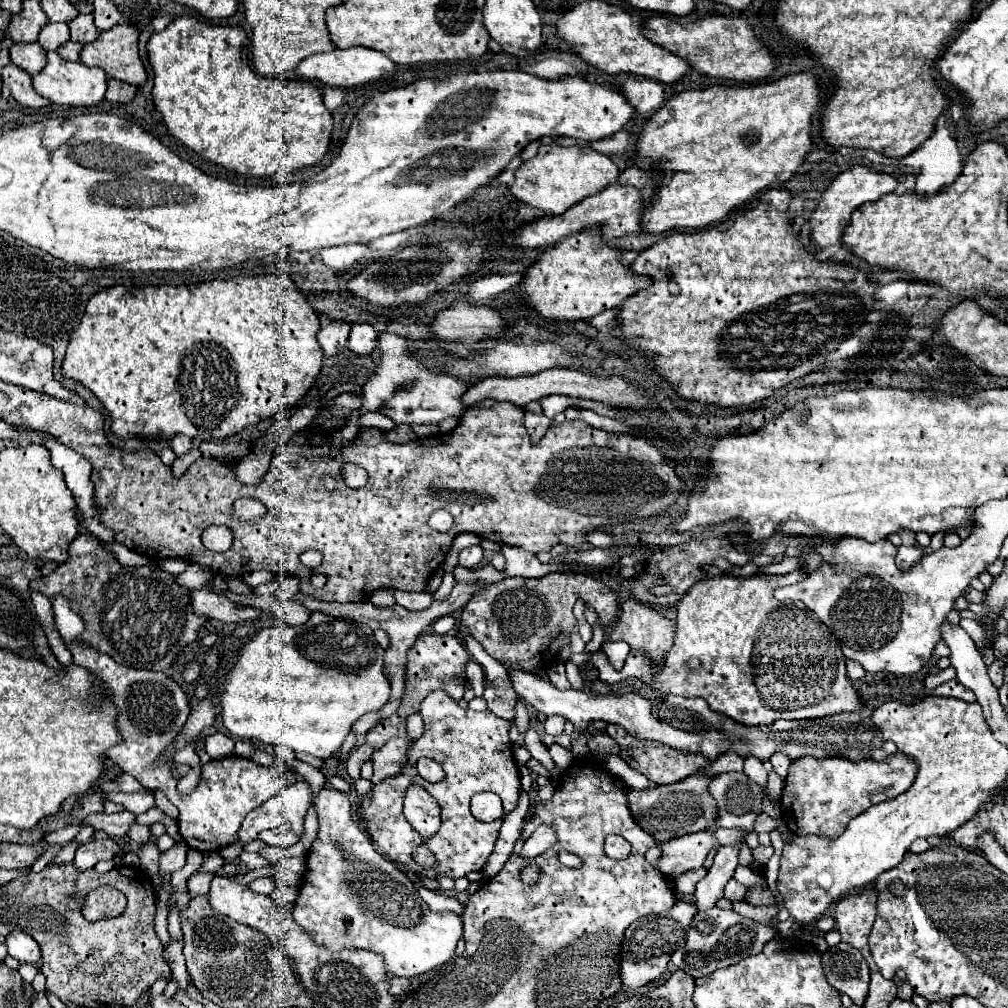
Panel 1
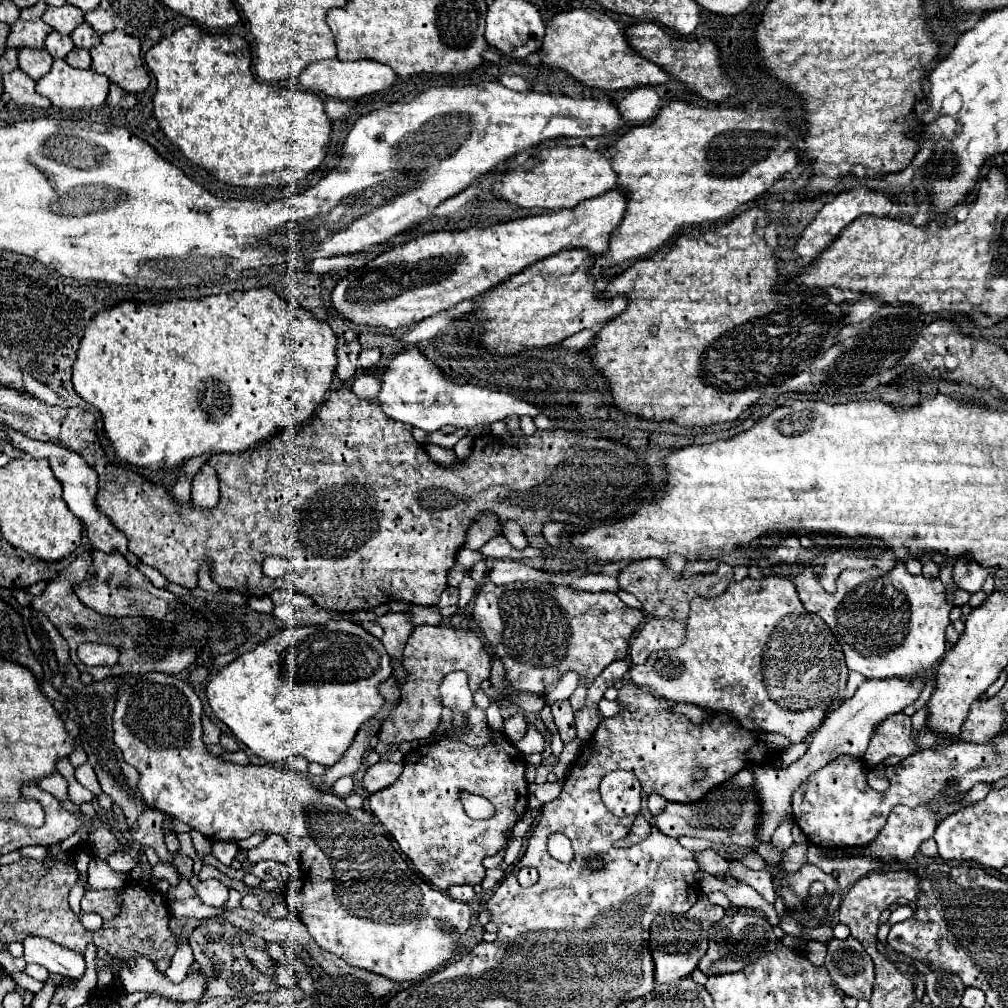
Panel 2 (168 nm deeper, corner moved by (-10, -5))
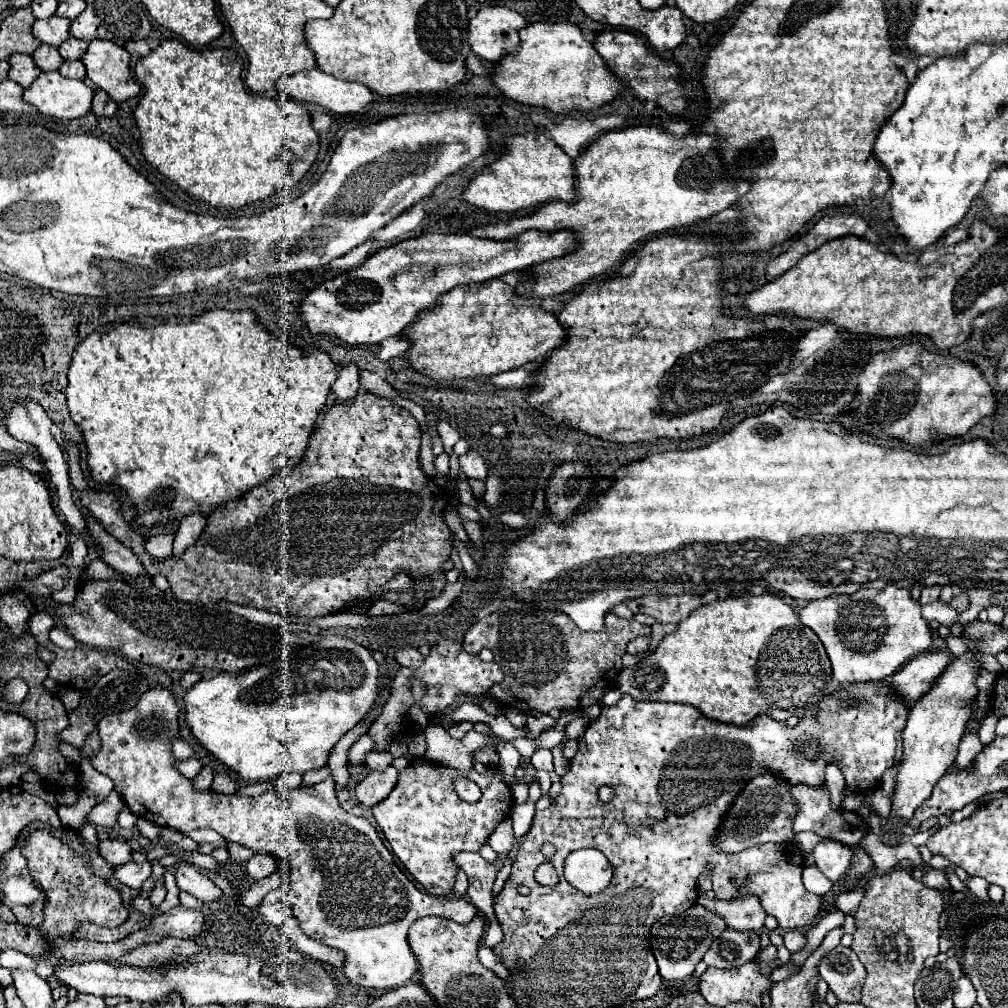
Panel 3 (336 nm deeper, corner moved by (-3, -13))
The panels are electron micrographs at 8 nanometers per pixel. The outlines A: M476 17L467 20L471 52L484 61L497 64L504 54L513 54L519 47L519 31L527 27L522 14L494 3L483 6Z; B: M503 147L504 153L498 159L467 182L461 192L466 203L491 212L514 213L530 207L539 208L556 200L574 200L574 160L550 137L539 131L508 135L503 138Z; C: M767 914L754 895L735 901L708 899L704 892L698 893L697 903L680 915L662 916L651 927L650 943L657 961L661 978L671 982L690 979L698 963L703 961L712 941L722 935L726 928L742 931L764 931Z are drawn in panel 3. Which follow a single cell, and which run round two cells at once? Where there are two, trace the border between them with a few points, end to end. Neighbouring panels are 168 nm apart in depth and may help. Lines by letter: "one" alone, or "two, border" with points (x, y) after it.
A: one
B: one
C: two, border (697, 903), (717, 912), (724, 919), (727, 927)

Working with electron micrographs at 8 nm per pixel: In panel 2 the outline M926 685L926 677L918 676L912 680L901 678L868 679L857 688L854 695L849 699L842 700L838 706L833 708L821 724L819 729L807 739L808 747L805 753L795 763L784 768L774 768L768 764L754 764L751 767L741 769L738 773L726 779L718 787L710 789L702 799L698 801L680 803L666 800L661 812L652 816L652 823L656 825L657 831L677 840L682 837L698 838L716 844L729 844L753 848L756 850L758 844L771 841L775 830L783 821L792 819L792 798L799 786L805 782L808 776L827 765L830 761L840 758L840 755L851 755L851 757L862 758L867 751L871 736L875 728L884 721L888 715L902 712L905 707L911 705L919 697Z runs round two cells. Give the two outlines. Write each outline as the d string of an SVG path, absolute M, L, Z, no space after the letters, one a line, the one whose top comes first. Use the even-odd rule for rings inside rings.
M918 676L912 680L901 678L868 679L857 688L849 699L842 700L833 708L821 724L819 729L807 739L808 747L805 753L795 763L784 768L774 768L768 764L751 765L754 775L752 791L757 799L758 814L755 827L755 838L758 844L771 841L775 830L783 821L792 819L792 798L799 786L808 776L827 765L830 761L840 758L840 755L862 758L867 751L871 736L875 728L884 721L888 715L902 712L919 697L926 685L926 677Z
M746 767L718 787L710 789L698 801L680 803L666 800L663 810L652 816L652 823L656 825L658 832L677 840L682 837L698 838L716 844L734 844L756 850L758 841L755 838L755 827L758 805L752 791L753 781L751 767Z

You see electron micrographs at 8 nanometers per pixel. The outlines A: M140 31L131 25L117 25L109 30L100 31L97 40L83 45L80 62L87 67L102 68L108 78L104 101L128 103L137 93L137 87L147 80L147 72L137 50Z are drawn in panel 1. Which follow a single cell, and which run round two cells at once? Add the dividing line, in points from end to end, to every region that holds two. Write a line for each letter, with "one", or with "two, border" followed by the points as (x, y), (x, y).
A: two, border (108, 79), (120, 79), (136, 87)

